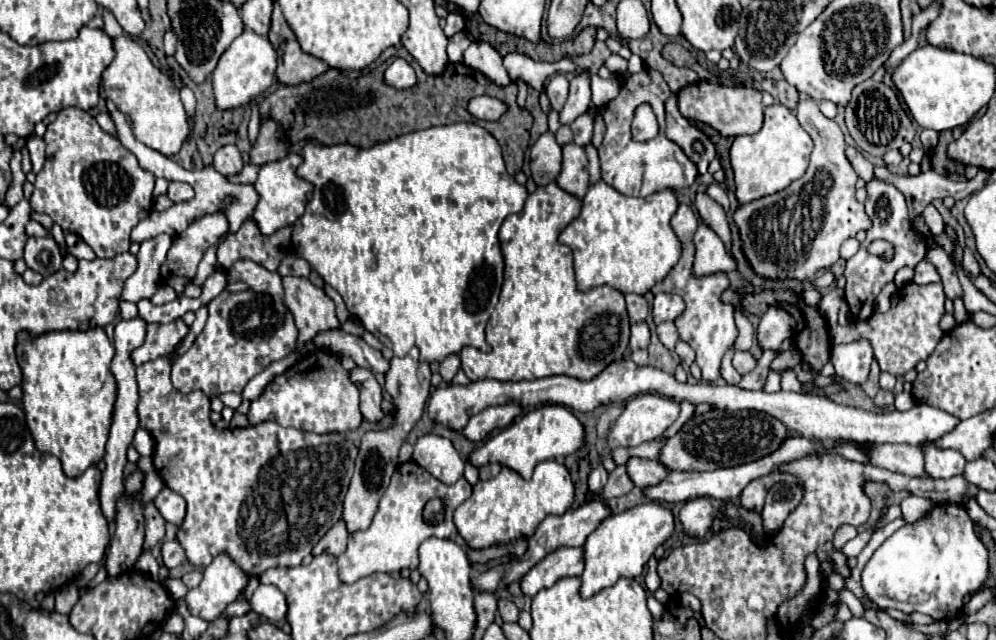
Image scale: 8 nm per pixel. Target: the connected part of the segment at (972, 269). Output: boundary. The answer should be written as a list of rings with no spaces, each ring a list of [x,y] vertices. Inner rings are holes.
[[[964,248],[964,270],[966,270],[966,272],[970,272],[972,276],[978,276],[978,272],[980,272],[978,262],[976,262],[974,254],[972,254],[968,248]]]

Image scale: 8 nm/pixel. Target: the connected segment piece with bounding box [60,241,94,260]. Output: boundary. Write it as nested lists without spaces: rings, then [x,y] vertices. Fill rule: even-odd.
[[[84,241],[76,242],[74,246],[66,246],[66,248],[60,248],[62,254],[72,254],[72,256],[76,256],[78,260],[80,258],[88,258],[88,260],[92,260],[94,258],[94,252],[88,248],[88,245]]]

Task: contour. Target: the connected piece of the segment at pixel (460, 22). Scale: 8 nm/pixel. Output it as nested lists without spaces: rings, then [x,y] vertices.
[[[450,12],[446,20],[448,20],[448,24],[444,26],[444,34],[446,34],[446,36],[452,36],[452,34],[456,34],[456,32],[462,32],[462,30],[464,30],[464,18],[462,18],[460,14]]]

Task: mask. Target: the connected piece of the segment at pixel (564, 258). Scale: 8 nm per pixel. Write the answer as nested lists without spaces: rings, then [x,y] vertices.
[[[556,182],[540,186],[528,196],[522,212],[512,214],[504,220],[500,228],[500,246],[504,254],[504,284],[500,292],[500,302],[496,304],[488,326],[486,342],[492,346],[490,352],[480,352],[472,346],[464,346],[460,352],[464,374],[474,380],[500,380],[500,382],[520,382],[536,380],[556,374],[566,374],[578,380],[592,380],[608,364],[620,358],[628,350],[630,324],[624,304],[624,294],[610,286],[598,286],[588,292],[576,290],[572,250],[558,244],[558,234],[580,214],[580,200],[564,192]]]

